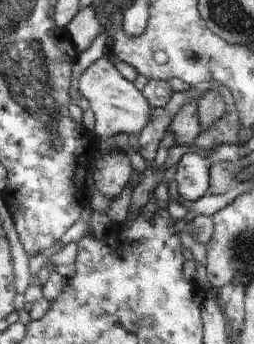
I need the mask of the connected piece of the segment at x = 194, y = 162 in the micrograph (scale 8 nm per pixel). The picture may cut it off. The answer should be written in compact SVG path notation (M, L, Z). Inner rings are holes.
M186 153L177 163L174 186L177 194L189 202L198 201L209 190L209 161L197 153Z

